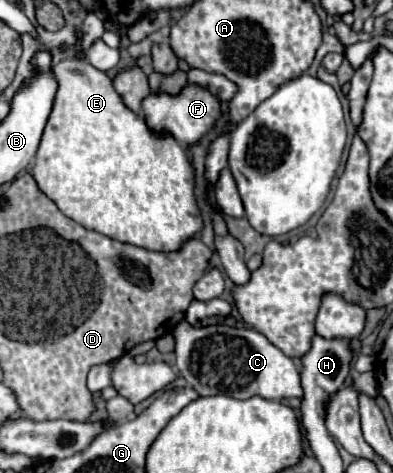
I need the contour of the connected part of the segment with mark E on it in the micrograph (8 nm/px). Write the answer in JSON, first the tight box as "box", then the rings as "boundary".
{"box":[31,55,203,253],"boundary":[[[75,55],[75,57],[69,57],[69,59],[61,61],[59,65],[55,65],[53,73],[57,77],[59,89],[57,89],[57,95],[55,95],[55,103],[53,103],[53,111],[49,115],[47,127],[43,131],[43,139],[39,143],[35,165],[31,167],[31,175],[35,177],[39,189],[51,201],[55,201],[57,207],[67,217],[71,217],[73,221],[81,223],[87,229],[95,229],[95,231],[99,231],[99,233],[103,233],[107,237],[113,237],[117,241],[123,241],[123,243],[131,243],[131,245],[137,245],[137,247],[143,247],[143,249],[149,249],[149,251],[165,251],[165,253],[169,253],[169,251],[179,251],[189,239],[195,239],[201,233],[201,229],[203,229],[203,217],[201,217],[201,211],[199,211],[195,195],[193,195],[193,191],[195,191],[195,169],[189,163],[189,159],[185,155],[185,149],[173,137],[159,137],[153,131],[149,131],[147,125],[145,125],[145,119],[139,117],[139,115],[135,115],[133,111],[129,111],[123,105],[121,97],[113,89],[113,81],[103,71],[95,69],[85,59],[85,55]]]}

